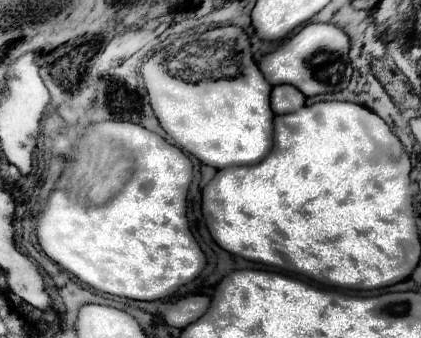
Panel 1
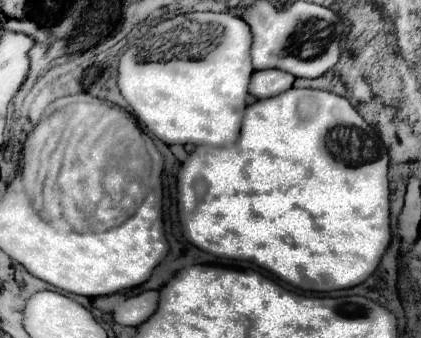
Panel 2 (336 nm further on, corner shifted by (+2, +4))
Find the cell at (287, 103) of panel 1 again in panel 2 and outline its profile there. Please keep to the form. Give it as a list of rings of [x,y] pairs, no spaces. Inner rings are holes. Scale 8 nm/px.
[[[259,70],[253,72],[249,82],[249,94],[255,98],[269,98],[277,96],[277,92],[285,92],[293,86],[295,76],[283,70]]]

